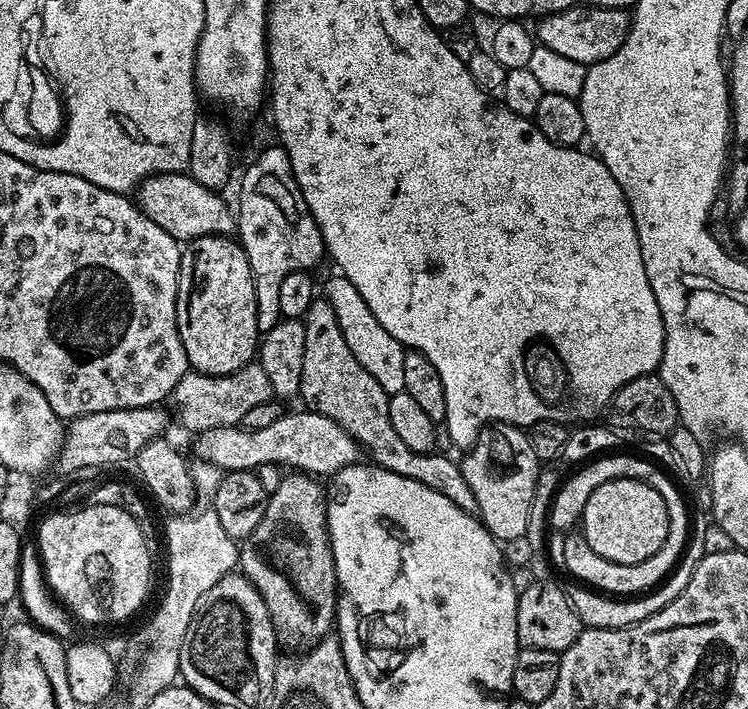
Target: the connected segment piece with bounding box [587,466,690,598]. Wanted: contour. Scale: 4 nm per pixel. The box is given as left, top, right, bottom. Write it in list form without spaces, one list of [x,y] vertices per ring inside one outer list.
[[[654,466],[649,470],[646,483],[651,488],[658,488],[666,502],[666,510],[668,511],[666,542],[662,542],[658,554],[646,558],[646,562],[634,562],[633,564],[610,562],[610,558],[602,558],[602,554],[598,554],[598,558],[601,559],[594,560],[592,578],[588,578],[587,587],[603,592],[613,598],[632,598],[637,594],[644,594],[649,590],[655,589],[676,567],[690,539],[690,531],[688,532],[688,508],[684,505],[684,496],[676,489],[675,482],[660,469],[660,466]]]

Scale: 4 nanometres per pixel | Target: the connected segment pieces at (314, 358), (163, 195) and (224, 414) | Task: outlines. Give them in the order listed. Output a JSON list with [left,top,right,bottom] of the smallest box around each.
[[299,298,479,513],[134,171,236,242],[170,362,272,434]]

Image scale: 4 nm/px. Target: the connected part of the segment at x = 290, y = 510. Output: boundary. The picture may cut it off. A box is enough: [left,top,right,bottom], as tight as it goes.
[239,474,338,647]

